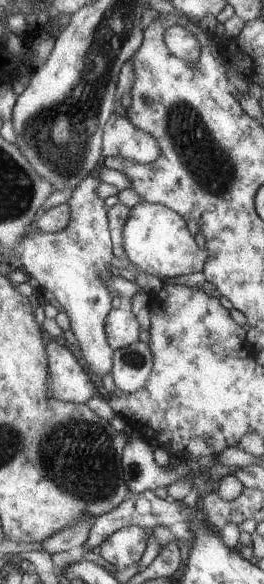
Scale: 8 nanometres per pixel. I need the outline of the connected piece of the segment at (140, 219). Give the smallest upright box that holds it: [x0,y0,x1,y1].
[123,203,208,278]

